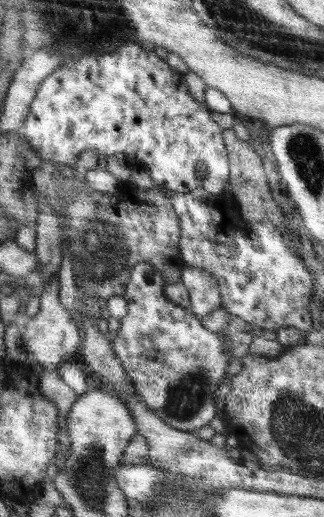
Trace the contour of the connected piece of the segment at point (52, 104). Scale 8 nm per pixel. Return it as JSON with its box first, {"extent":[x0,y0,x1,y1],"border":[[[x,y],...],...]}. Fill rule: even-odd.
{"extent":[21,42,229,195],"border":[[[128,42],[114,52],[88,52],[79,61],[58,67],[42,80],[21,131],[50,161],[74,166],[85,150],[95,149],[106,157],[122,152],[130,168],[146,168],[155,186],[170,194],[202,189],[218,195],[228,188],[229,160],[222,140],[223,129],[210,118],[210,110],[190,95],[184,75],[155,52],[146,52],[140,43]],[[197,162],[204,163],[207,168],[202,181],[196,175]]]}

